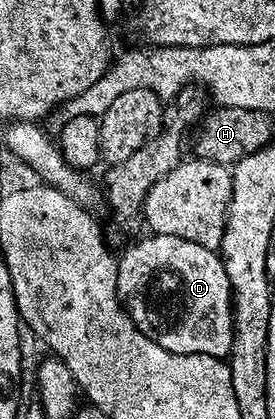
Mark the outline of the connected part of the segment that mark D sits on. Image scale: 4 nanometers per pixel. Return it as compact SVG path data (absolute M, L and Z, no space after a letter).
M146 234L130 242L117 260L117 296L125 312L142 333L155 341L155 345L163 345L163 349L171 353L214 357L213 315L225 315L231 293L232 287L220 254L177 236Z

